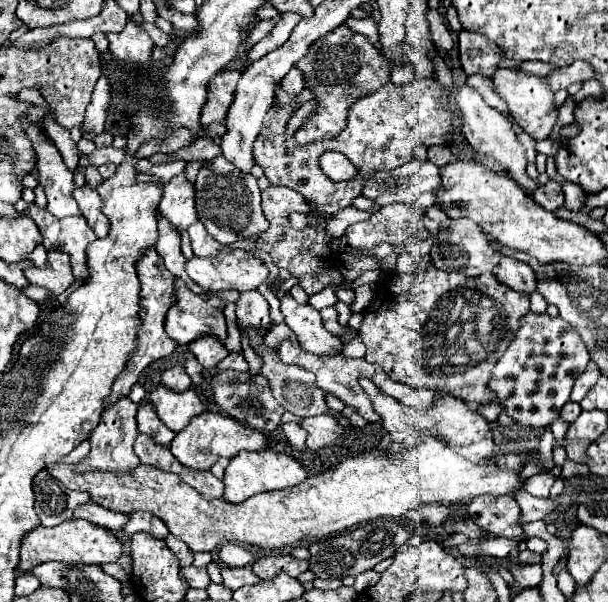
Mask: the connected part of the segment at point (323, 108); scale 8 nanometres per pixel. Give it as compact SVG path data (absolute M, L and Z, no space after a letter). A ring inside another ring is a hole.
M345 24L325 34L325 38L317 38L313 46L309 46L307 54L295 66L301 70L305 88L313 90L313 100L317 102L315 114L307 116L301 128L295 130L295 142L301 146L313 144L317 140L335 140L347 126L347 112L349 106L389 82L391 62L377 50L367 36L353 32Z

